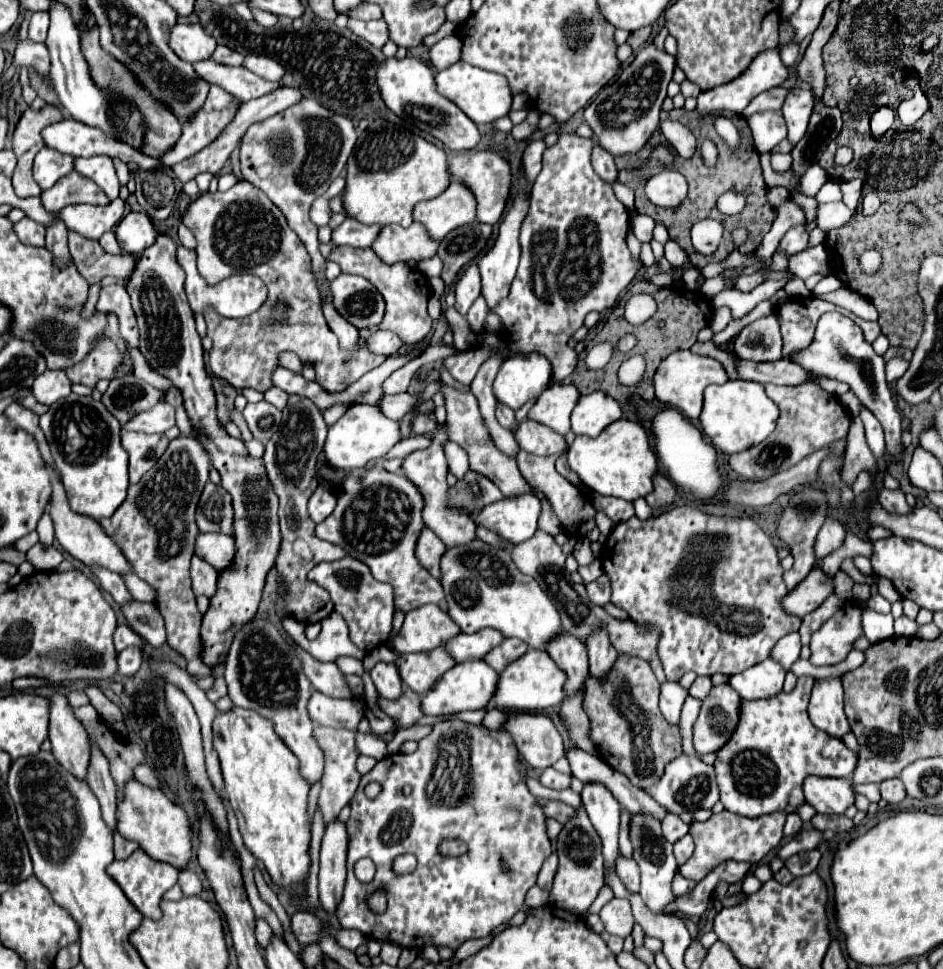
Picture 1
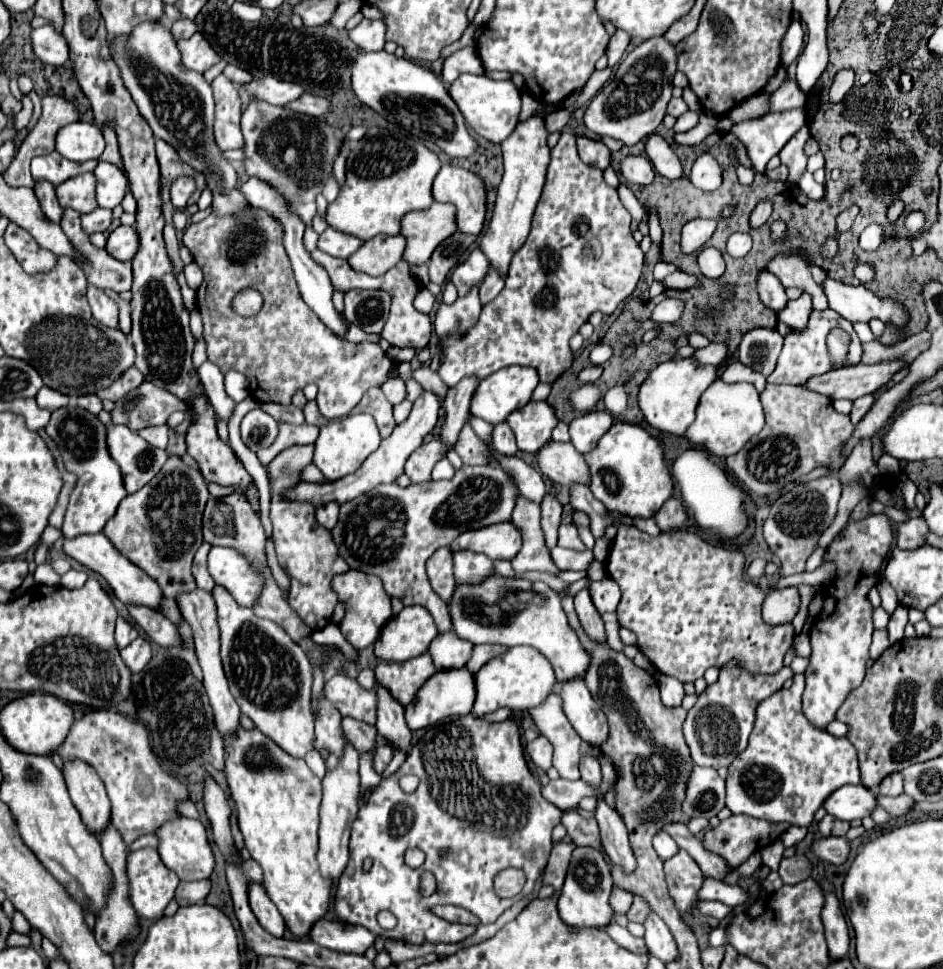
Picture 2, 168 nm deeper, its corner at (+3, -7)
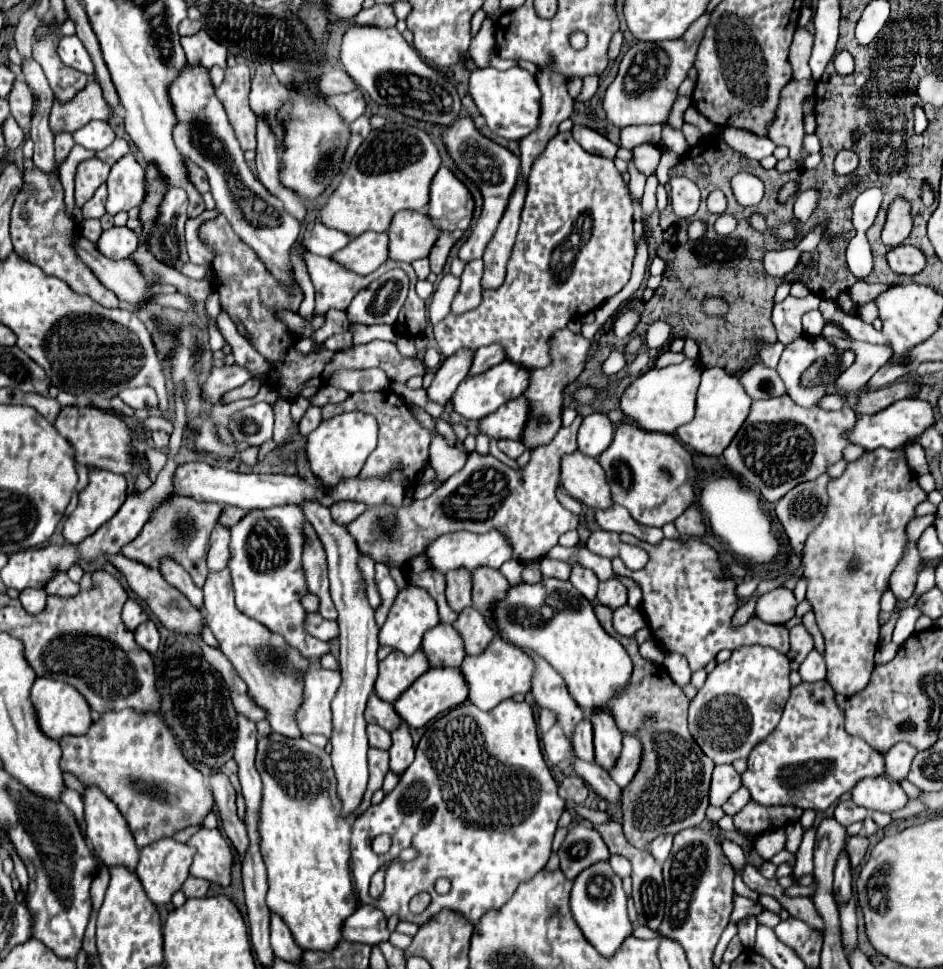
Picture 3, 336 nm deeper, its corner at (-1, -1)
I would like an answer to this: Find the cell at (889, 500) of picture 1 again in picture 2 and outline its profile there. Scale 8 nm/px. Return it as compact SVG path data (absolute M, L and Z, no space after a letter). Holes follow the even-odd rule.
M907 520L897 526L897 546L903 550L917 550L927 544L927 524L919 520Z

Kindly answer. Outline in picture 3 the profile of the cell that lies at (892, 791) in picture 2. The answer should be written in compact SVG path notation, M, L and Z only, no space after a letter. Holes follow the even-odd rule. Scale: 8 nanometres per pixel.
M895 744L887 754L885 754L885 776L891 778L893 782L901 782L907 778L909 766L917 750L909 744Z

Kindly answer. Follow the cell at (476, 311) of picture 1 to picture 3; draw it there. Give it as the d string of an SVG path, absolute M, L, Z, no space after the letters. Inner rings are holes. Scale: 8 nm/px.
M521 184L515 186L513 196L509 198L509 204L505 210L505 218L501 218L493 240L485 248L485 256L483 256L485 272L481 278L483 290L495 290L505 280L507 262L511 258L511 250L515 244L517 228L519 228L519 216L521 216L525 192L527 192L527 188L521 188Z

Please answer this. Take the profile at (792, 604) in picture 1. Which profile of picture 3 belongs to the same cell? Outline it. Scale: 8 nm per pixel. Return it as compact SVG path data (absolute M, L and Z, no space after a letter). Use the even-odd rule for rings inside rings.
M779 586L757 600L755 614L769 624L785 624L795 616L795 608L797 608L797 600L793 596L793 590Z

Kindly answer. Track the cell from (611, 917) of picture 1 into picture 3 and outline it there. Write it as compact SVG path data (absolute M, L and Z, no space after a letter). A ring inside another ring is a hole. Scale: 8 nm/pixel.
M611 856L611 858L609 858L609 864L611 864L613 872L615 872L619 878L631 876L631 864L629 864L629 860L625 860L623 856L621 856L621 858L619 858L619 856Z

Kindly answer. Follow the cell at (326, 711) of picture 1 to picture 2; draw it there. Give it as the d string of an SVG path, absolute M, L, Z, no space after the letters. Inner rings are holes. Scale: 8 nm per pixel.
M343 718L341 730L347 734L351 744L357 748L357 752L369 752L377 744L377 730L375 726L369 726L365 722L357 722L355 718Z

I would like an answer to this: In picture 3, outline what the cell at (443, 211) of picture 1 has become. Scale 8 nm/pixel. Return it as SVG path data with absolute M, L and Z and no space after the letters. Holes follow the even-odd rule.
M401 210L389 228L389 258L403 262L427 258L439 236L441 228L425 212Z

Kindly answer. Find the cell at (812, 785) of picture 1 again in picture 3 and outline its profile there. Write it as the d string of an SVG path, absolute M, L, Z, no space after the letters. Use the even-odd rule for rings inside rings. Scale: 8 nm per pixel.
M877 776L859 780L851 790L851 800L867 810L893 812L907 804L907 794L899 784L893 784L887 776Z

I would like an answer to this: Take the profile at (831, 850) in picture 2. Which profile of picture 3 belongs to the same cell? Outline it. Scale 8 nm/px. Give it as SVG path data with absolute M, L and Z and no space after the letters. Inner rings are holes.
M861 834L847 836L847 840L845 840L845 852L847 852L849 862L851 862L853 868L861 864L861 860L863 860L863 856L867 852L867 846L869 846L867 836L861 836Z

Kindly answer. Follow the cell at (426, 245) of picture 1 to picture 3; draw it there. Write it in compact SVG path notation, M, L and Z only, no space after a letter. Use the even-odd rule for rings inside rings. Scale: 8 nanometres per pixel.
M365 232L353 238L333 258L357 274L371 274L389 258L389 234Z

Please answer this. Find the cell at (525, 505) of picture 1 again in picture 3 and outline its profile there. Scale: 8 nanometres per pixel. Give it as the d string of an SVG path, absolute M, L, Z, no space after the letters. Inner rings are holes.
M459 530L459 532L453 532L453 534L445 534L441 538L437 538L431 548L427 548L425 552L429 556L429 562L431 562L431 568L445 574L447 570L453 570L453 568L459 568L459 566L465 566L467 570L473 570L477 566L491 566L491 568L499 568L503 562L511 560L513 558L513 546L511 542L507 540L507 536L499 530L489 530L485 534L475 534L475 532L467 532L467 530Z

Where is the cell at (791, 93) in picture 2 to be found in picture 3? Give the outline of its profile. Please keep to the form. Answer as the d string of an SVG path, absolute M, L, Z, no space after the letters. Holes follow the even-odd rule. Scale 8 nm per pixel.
M797 28L793 36L793 44L789 50L789 64L793 68L793 80L813 80L809 70L809 56L811 56L813 36L805 28Z

